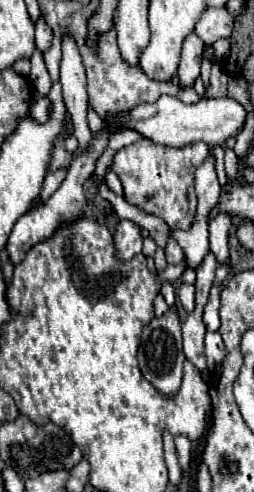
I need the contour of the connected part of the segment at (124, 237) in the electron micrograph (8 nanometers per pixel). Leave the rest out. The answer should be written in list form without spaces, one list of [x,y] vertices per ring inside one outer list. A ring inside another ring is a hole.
[[[121,221],[113,233],[113,243],[115,243],[115,257],[121,261],[129,261],[137,253],[141,253],[143,237],[133,221]]]

